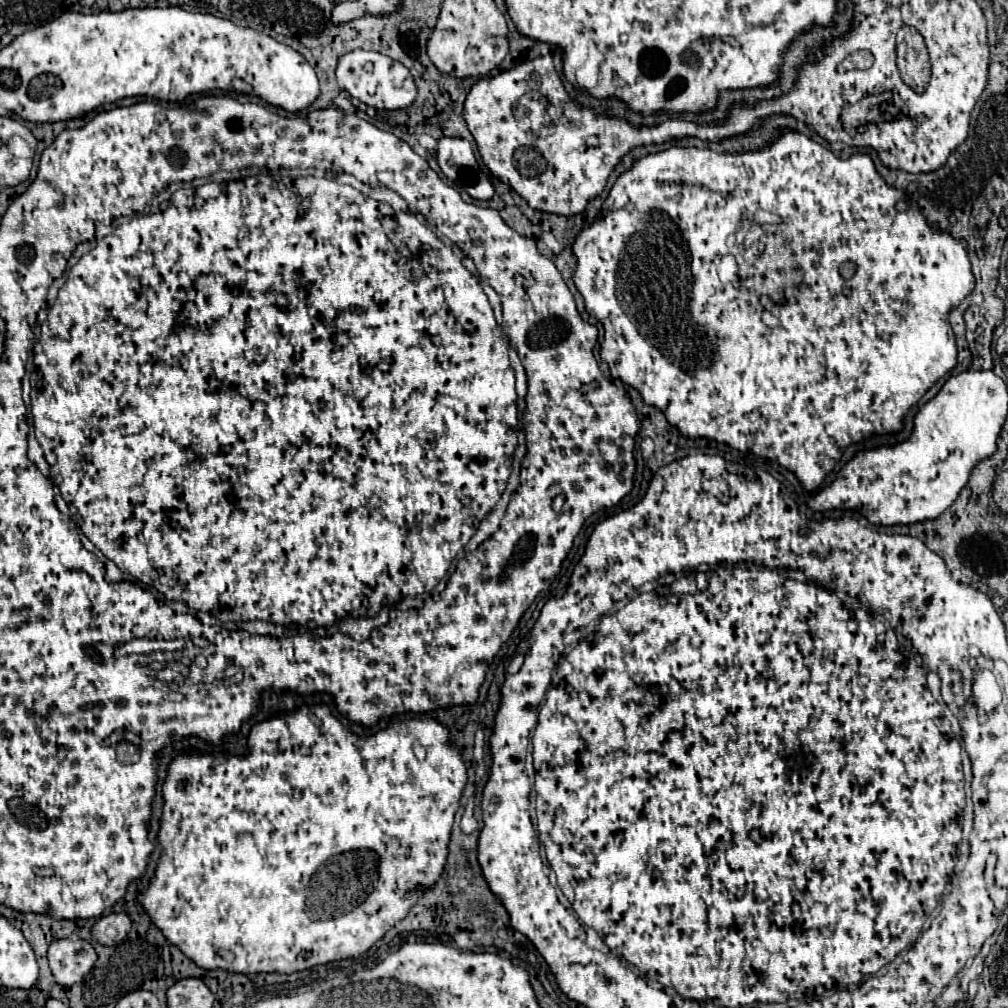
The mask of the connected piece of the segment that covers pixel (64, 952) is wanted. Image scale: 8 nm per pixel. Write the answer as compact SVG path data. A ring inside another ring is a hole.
M64 938L50 944L48 960L52 976L63 987L71 987L84 981L94 962L94 948L80 938Z

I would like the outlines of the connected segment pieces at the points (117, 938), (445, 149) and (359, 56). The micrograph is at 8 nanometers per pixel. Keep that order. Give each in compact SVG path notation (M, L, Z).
M108 914L94 922L92 926L92 938L102 946L114 946L120 944L126 934L130 932L130 918L126 914Z
M442 138L438 142L438 164L448 180L476 200L490 200L494 186L480 170L472 144L462 138Z
M359 49L344 54L338 62L336 78L340 88L346 90L352 98L358 98L366 106L374 106L378 110L410 108L416 100L416 82L410 70L402 62L396 62L380 52Z

